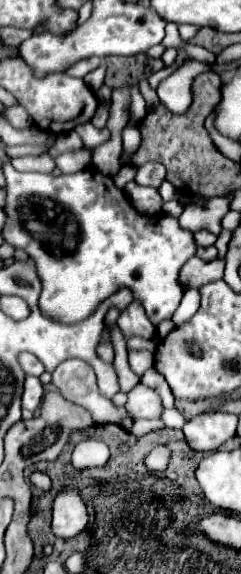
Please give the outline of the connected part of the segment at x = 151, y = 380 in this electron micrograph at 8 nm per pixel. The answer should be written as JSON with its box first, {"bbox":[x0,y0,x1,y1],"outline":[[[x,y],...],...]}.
{"bbox":[142,369,175,409],"outline":[[[148,369],[148,371],[142,375],[142,383],[148,385],[148,387],[152,387],[152,389],[158,389],[158,393],[160,393],[166,409],[175,408],[175,397],[172,395],[166,379],[164,379],[156,369]]]}

